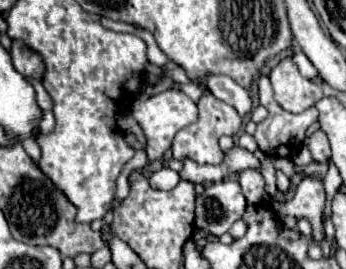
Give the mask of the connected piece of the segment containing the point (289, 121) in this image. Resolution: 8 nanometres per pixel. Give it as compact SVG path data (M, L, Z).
M260 76L258 88L260 88L260 104L268 110L268 118L262 120L254 132L258 148L268 156L282 156L282 158L296 156L296 152L304 142L308 126L318 120L316 108L310 106L300 114L290 114L282 110L272 96L268 76Z

